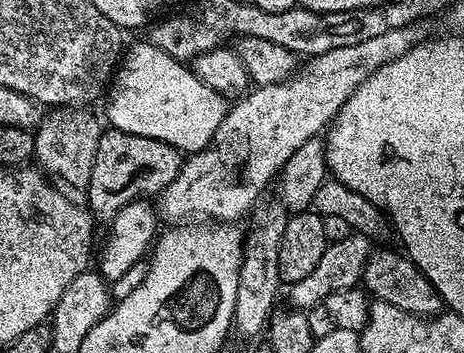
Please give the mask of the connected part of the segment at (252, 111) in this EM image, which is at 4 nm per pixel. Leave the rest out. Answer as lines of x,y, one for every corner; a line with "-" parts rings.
415,27
386,30
386,34
378,34
378,38
366,38
366,42
358,42
354,46
338,46
338,50
326,50
326,54
311,57
305,63
308,64
305,68
303,65
288,79
277,84
253,87
247,95
229,107
226,118
222,118
222,126
218,126
208,147
191,153
176,175
176,180
159,193
159,219
169,220
169,225
179,226
185,222
236,222
239,221
239,216
251,213
257,207
264,187
271,180
273,183
286,162
290,162
290,154
294,154
298,146
306,146
311,140
317,139
336,119
338,110
350,98
350,94
354,94
354,90
358,90
358,86
366,82
374,70
406,54
417,43
416,31

